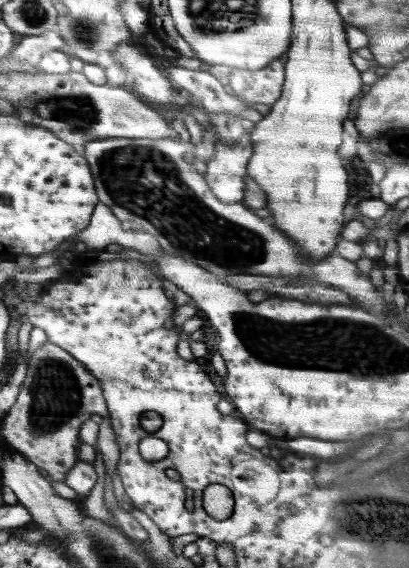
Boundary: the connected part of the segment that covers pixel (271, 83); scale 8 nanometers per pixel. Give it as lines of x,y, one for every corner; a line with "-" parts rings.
280,59
268,64
264,69
238,69
230,76
230,88
247,107
260,103
274,105
282,94
285,79
285,66

